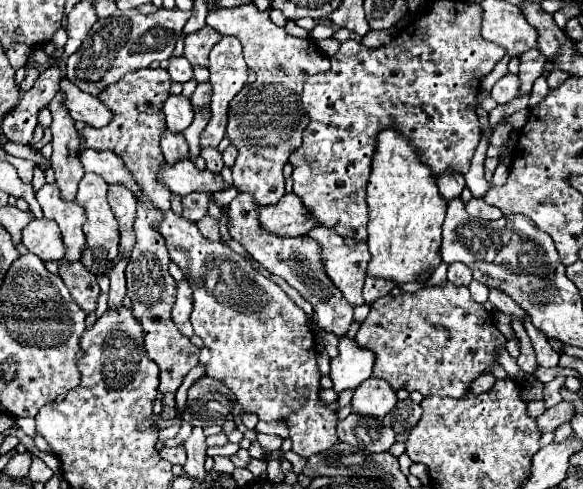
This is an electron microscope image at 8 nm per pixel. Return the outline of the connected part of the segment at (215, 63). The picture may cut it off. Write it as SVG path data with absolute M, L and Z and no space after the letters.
M222 35L222 39L218 41L218 45L214 45L214 49L210 51L210 65L208 65L208 71L210 71L210 83L212 83L212 103L210 103L210 111L212 111L212 117L206 125L206 129L202 131L202 137L200 137L200 147L218 147L218 143L222 141L224 137L224 131L226 131L226 123L228 123L228 103L232 101L232 97L242 89L242 85L246 83L248 79L248 67L244 63L244 57L242 57L242 43L238 41L238 37L232 37L232 35Z

